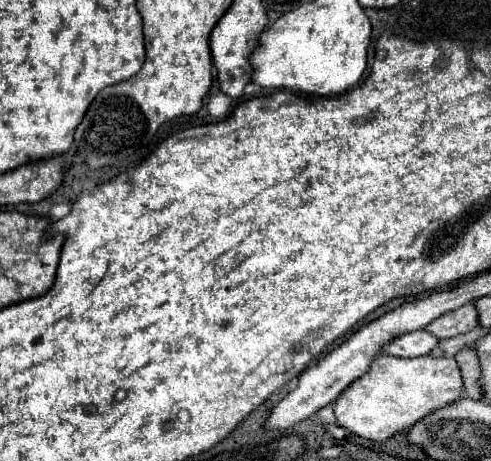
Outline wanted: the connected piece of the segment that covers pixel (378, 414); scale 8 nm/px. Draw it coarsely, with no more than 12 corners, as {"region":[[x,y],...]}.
{"region":[[382,353],[334,403],[388,441],[462,399],[454,359]]}

